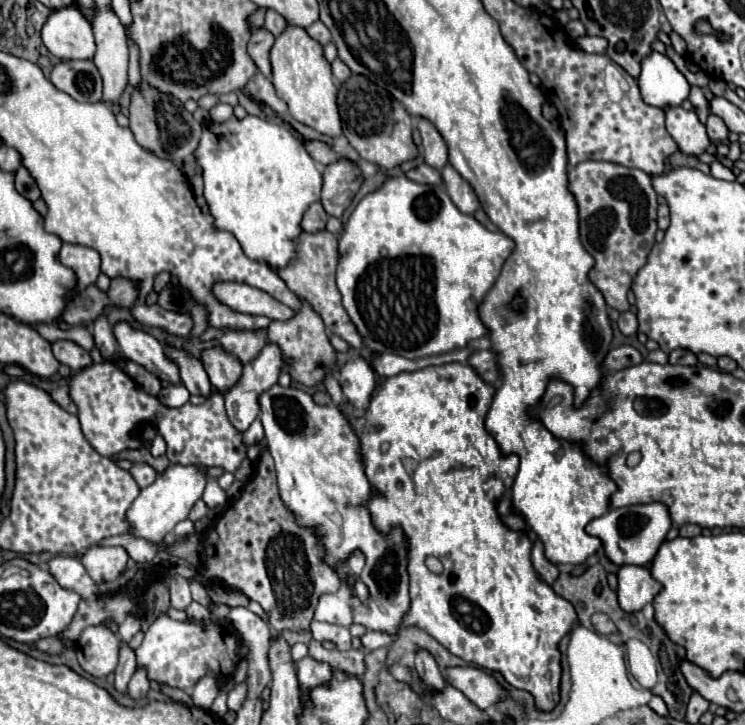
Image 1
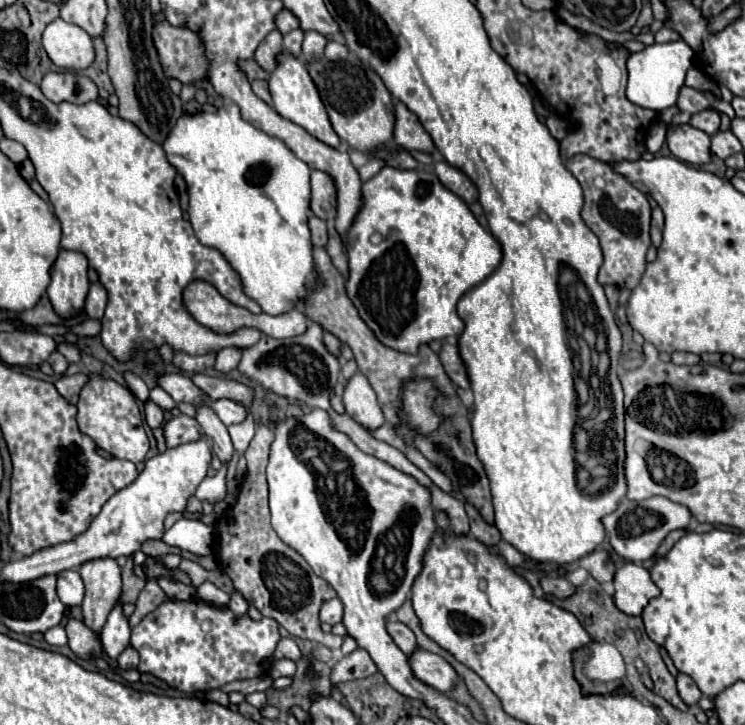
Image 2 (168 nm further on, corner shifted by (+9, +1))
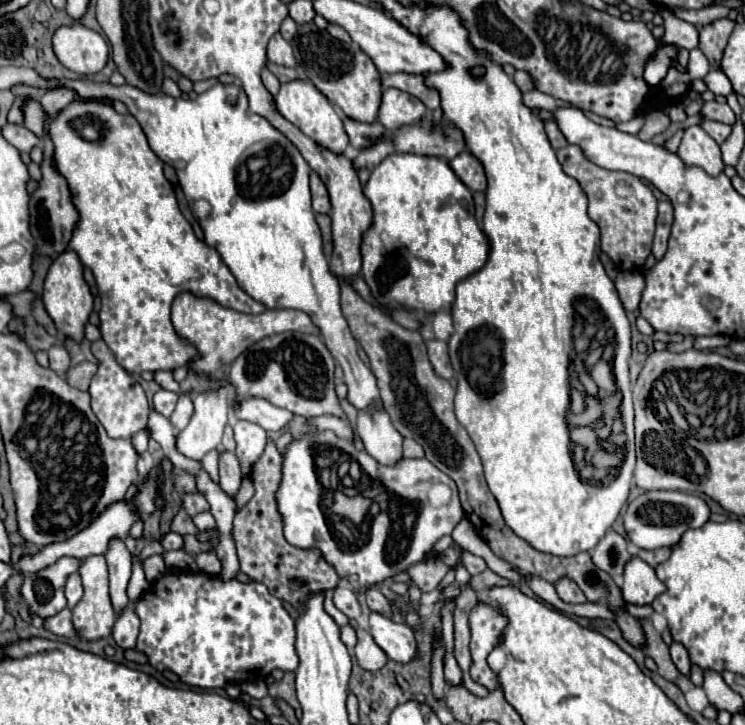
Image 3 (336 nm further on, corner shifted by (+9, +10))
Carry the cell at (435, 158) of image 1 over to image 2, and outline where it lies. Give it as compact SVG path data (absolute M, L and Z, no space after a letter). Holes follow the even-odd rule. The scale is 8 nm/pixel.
M397 103L395 107L395 143L409 149L409 151L421 151L421 153L433 153L435 145L431 135L425 131L425 127L421 125L419 117L409 111L403 103Z

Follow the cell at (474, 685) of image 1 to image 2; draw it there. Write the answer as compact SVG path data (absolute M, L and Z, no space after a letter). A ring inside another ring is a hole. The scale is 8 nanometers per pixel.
M417 649L413 653L413 657L409 659L409 665L417 679L421 679L423 683L427 683L429 687L433 687L441 693L449 693L461 681L459 673L455 673L451 663L447 663L443 657L423 651L423 649Z

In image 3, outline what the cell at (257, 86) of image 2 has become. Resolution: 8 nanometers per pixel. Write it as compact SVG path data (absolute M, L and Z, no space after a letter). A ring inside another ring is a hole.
M263 68L263 72L261 72L261 78L263 78L263 84L265 84L265 88L275 96L277 92L279 92L279 86L281 86L281 82L277 80L277 76L269 70L269 68Z

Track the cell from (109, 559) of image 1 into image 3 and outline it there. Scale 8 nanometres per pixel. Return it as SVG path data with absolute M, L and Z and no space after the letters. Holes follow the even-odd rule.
M103 556L83 560L79 568L85 594L73 608L73 628L81 640L107 638L115 624L115 610L109 600L109 578Z

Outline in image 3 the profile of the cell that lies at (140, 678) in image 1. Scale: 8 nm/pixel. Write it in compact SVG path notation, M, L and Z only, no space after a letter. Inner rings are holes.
M127 604L117 614L117 620L113 626L113 638L123 650L127 650L127 648L135 648L137 636L139 636L139 618L137 618L133 606Z

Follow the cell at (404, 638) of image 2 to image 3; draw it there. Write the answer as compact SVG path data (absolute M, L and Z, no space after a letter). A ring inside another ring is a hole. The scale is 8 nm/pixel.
M367 588L365 594L365 602L369 606L369 610L373 612L379 612L383 616L391 616L391 606L389 606L389 600L377 590L377 588Z

